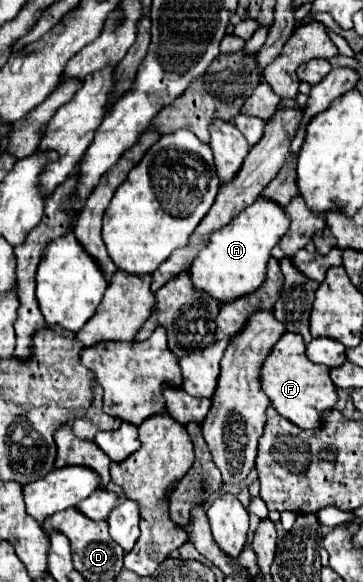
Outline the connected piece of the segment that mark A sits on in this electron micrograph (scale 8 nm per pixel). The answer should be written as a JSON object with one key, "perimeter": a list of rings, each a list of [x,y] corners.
{"perimeter":[[[262,197],[256,199],[248,209],[234,217],[230,225],[216,231],[210,237],[210,245],[200,251],[190,269],[194,289],[208,293],[220,305],[254,293],[264,283],[270,251],[280,243],[288,225],[288,215],[280,205]]]}

